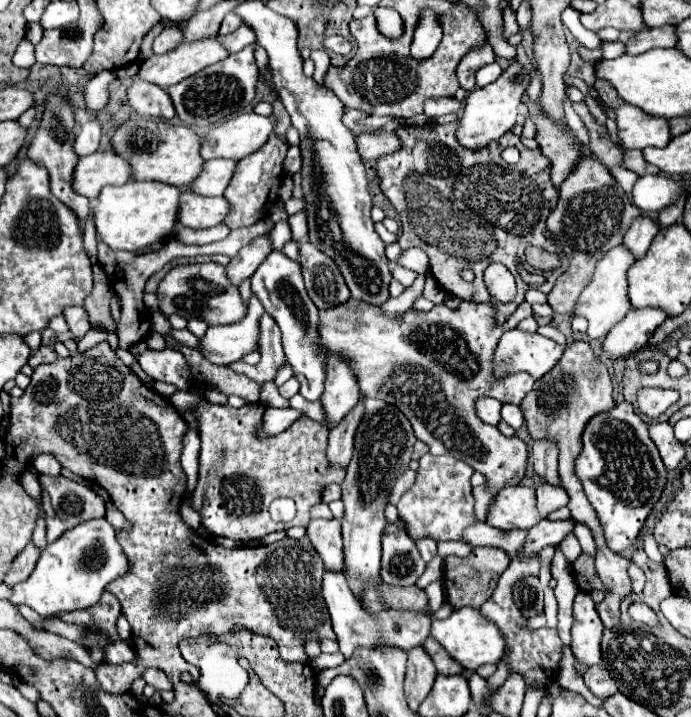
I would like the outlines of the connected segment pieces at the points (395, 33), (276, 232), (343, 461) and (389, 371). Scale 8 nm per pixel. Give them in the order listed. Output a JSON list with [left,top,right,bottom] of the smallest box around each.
[[372,6,404,38],[270,220,292,250],[328,396,364,466],[320,298,534,522]]

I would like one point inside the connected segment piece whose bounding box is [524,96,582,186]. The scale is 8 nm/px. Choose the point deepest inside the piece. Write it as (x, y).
(557, 142)

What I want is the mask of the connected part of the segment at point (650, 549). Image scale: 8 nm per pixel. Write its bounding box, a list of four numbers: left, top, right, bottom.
[644,536,664,566]

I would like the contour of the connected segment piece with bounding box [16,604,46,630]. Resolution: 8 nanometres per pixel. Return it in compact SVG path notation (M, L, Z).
M20 604L20 606L16 606L16 608L18 608L18 612L20 612L20 614L22 614L22 616L24 616L24 618L34 626L34 628L44 630L44 620L46 620L46 618L42 618L42 616L40 616L40 614L36 614L32 608L22 606L22 604Z

